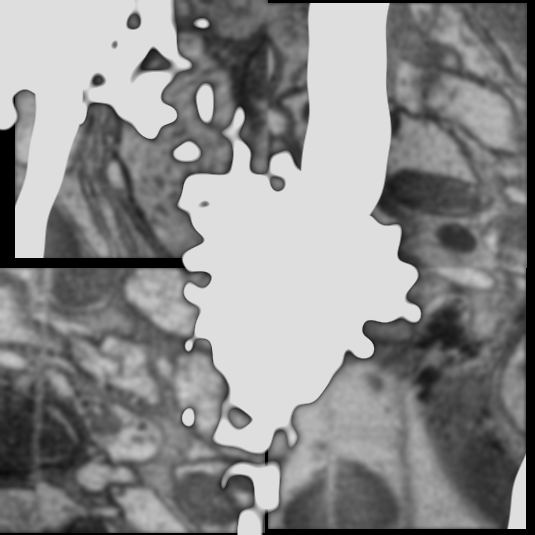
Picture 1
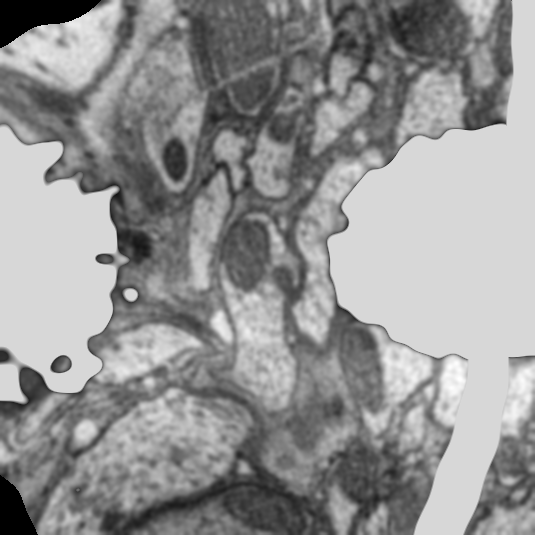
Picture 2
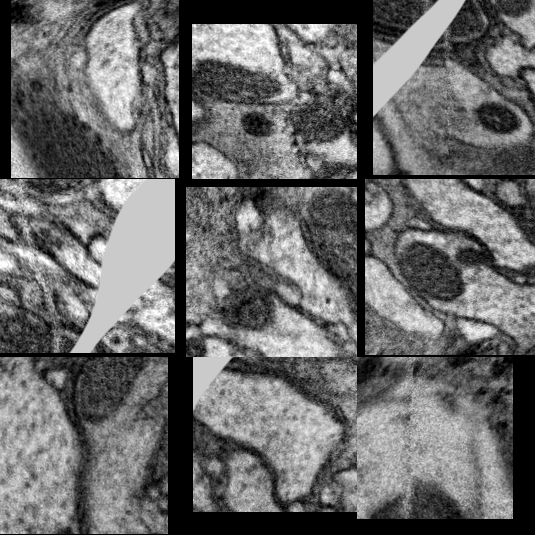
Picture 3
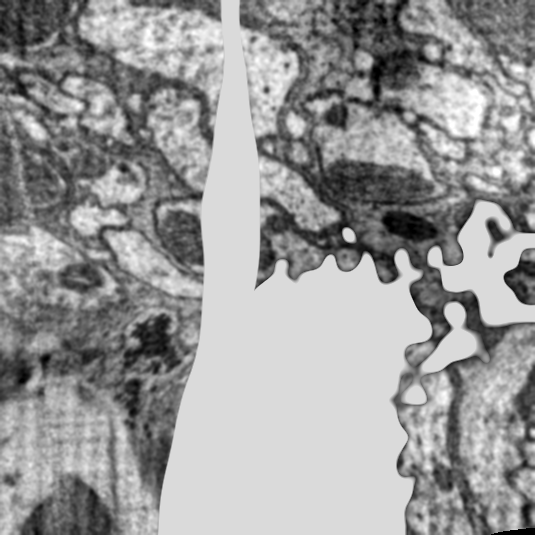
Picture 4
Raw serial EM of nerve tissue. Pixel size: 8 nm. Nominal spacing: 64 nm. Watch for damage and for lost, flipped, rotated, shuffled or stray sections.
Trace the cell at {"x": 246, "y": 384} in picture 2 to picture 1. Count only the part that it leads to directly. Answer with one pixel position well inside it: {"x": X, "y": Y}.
{"x": 228, "y": 499}

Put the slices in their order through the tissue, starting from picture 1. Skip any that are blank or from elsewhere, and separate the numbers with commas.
1, 4, 3, 2

